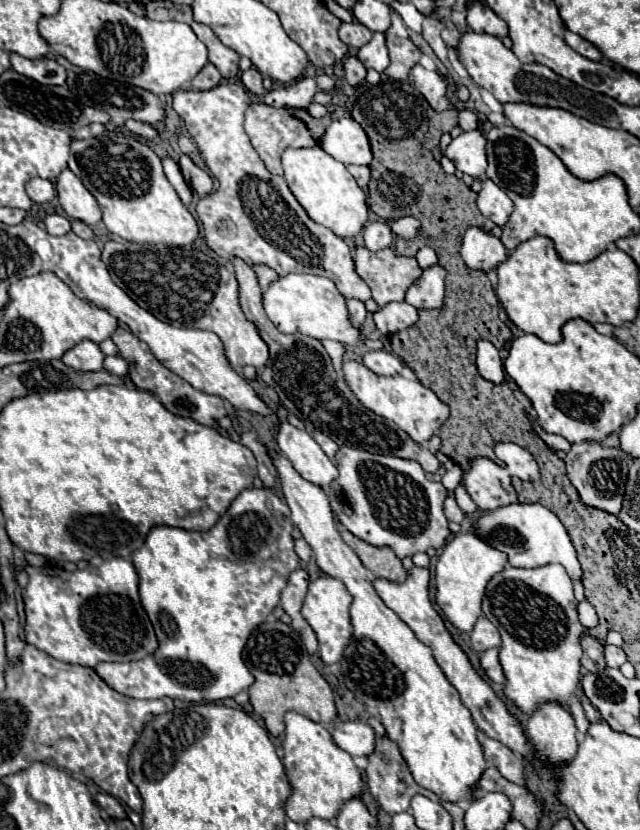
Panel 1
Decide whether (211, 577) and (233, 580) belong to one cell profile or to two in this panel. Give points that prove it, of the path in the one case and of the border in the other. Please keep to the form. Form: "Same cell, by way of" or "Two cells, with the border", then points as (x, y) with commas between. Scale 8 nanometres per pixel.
Same cell, by way of (222, 581)

